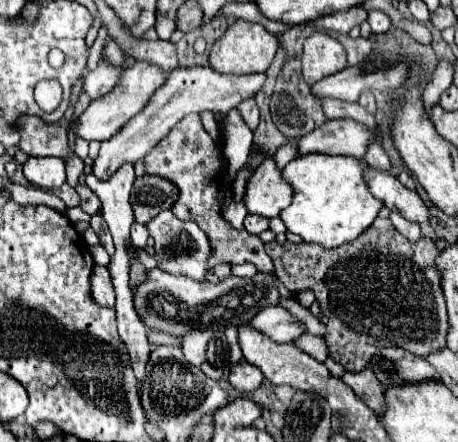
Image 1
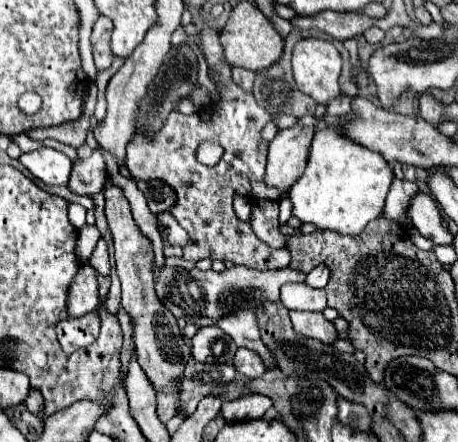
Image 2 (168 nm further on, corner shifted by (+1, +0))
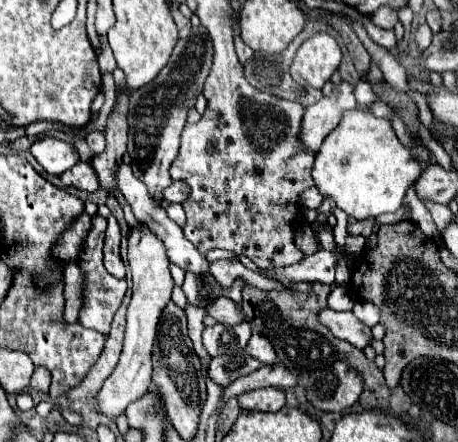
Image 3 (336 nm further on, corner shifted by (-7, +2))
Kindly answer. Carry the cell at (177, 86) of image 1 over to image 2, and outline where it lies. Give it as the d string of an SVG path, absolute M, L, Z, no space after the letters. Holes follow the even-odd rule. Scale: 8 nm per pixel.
M95 149L89 159L77 159L73 163L73 173L69 175L69 189L77 195L95 195L105 185L105 161L101 159L101 151Z

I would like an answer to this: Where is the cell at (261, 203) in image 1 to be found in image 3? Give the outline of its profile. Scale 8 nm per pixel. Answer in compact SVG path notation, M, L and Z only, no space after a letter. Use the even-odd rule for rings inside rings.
M341 83L333 87L331 97L323 97L319 103L305 109L301 129L299 129L299 147L303 151L317 153L323 139L337 127L345 111L357 109L353 87Z

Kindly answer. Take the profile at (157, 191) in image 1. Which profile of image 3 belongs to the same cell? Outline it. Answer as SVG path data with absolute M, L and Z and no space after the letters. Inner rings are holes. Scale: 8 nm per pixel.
M175 181L163 191L163 199L167 205L183 203L187 197L189 197L189 185L185 185L183 181Z

